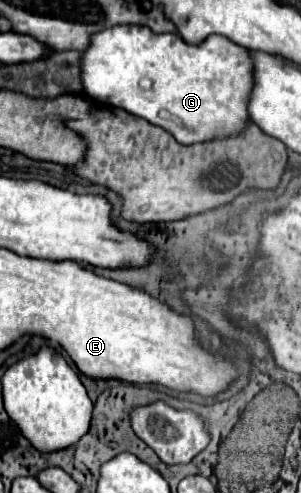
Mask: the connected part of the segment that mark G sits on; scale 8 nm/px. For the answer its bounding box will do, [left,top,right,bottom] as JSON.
[82,24,252,144]

